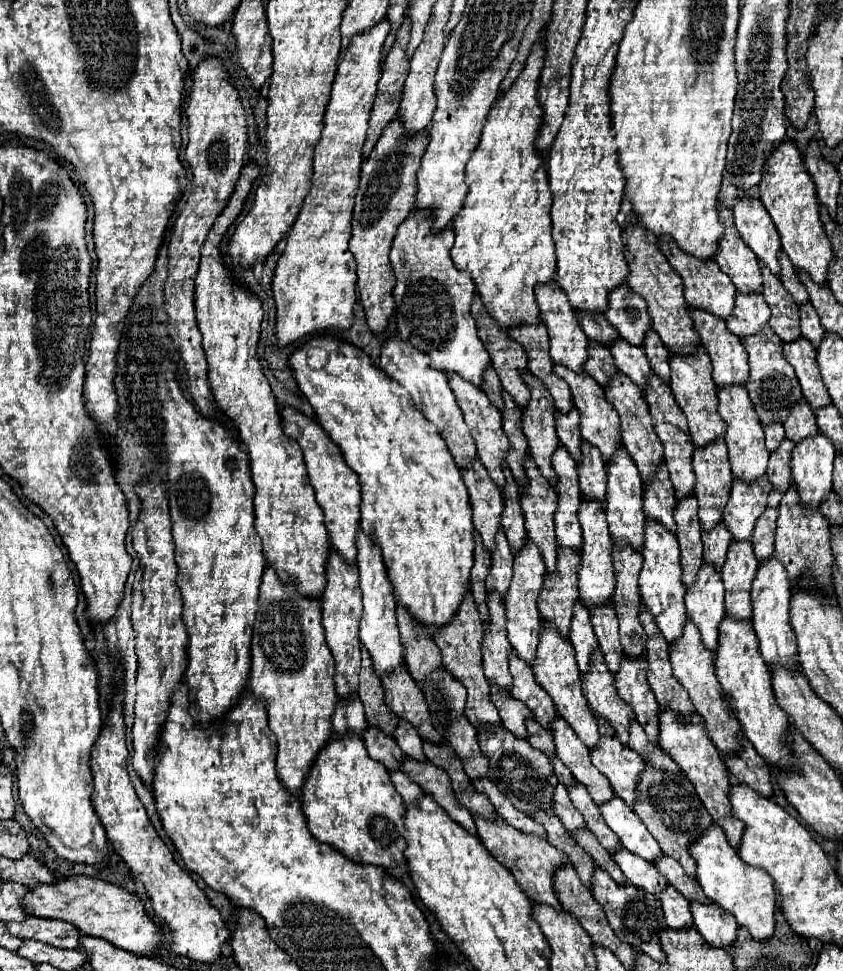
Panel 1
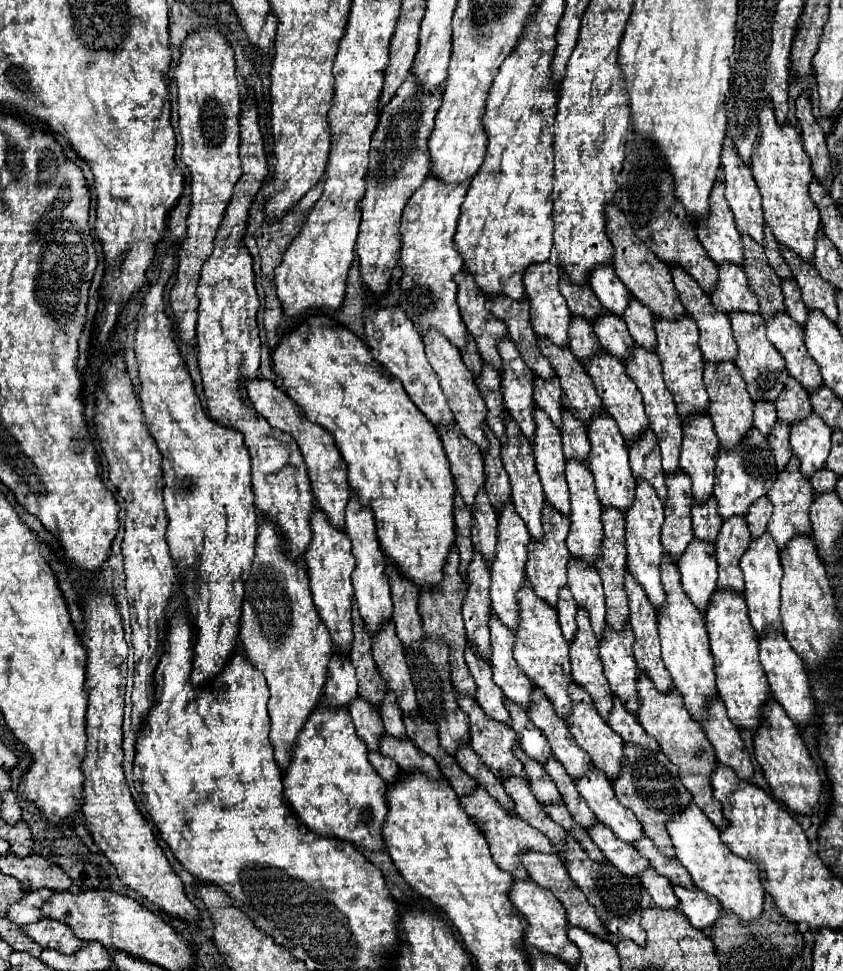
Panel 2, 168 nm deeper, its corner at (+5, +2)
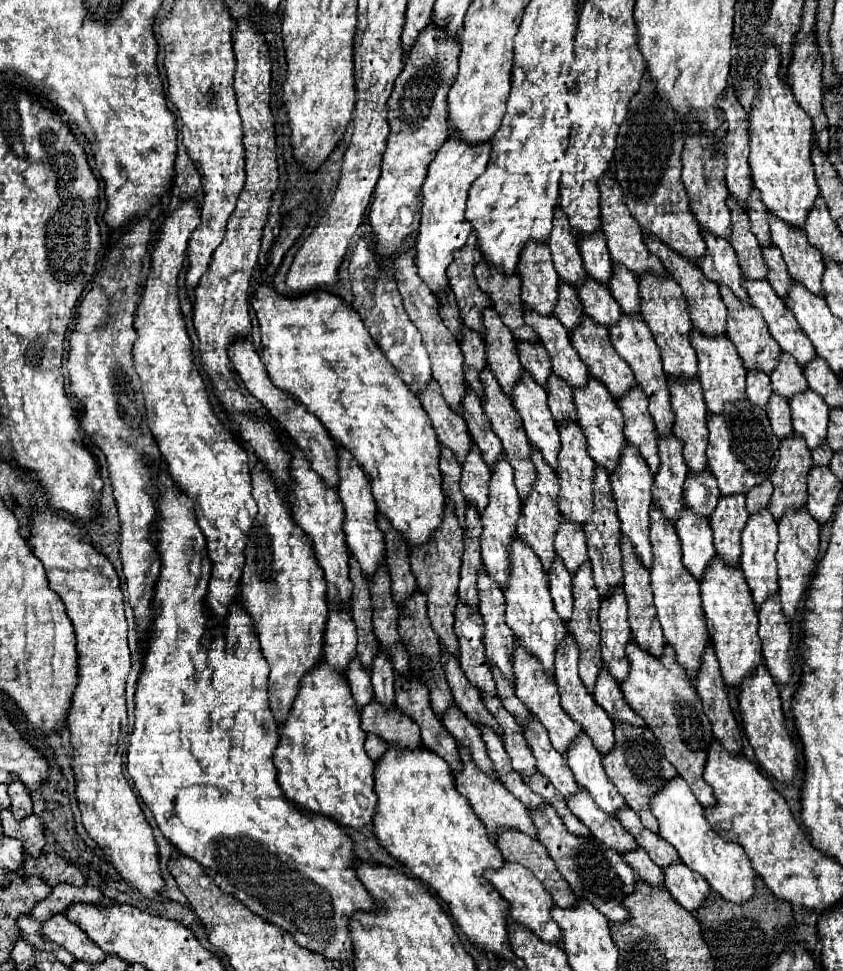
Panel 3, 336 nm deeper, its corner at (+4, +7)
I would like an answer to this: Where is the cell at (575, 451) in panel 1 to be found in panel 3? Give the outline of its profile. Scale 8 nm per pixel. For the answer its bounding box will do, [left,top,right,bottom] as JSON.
[517,341,551,387]

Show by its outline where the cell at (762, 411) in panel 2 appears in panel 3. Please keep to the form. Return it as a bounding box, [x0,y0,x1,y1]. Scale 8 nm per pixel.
[747,369,771,407]

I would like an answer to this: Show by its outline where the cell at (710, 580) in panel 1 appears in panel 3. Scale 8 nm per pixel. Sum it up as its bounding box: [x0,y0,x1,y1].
[675,507,715,579]

